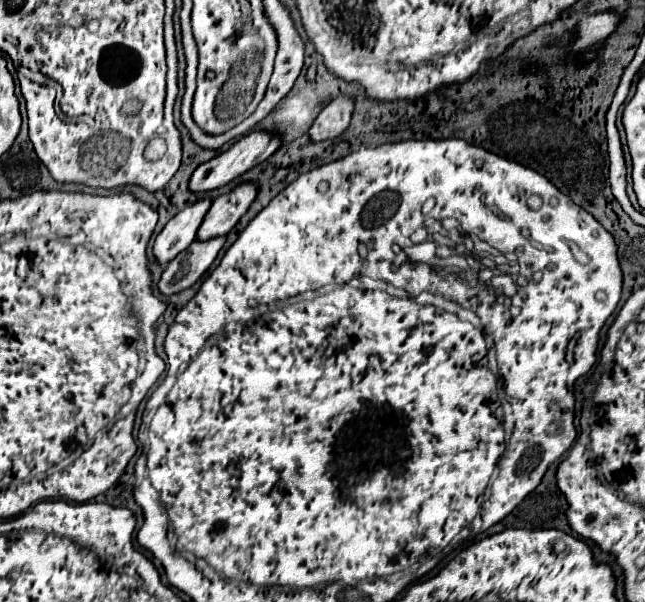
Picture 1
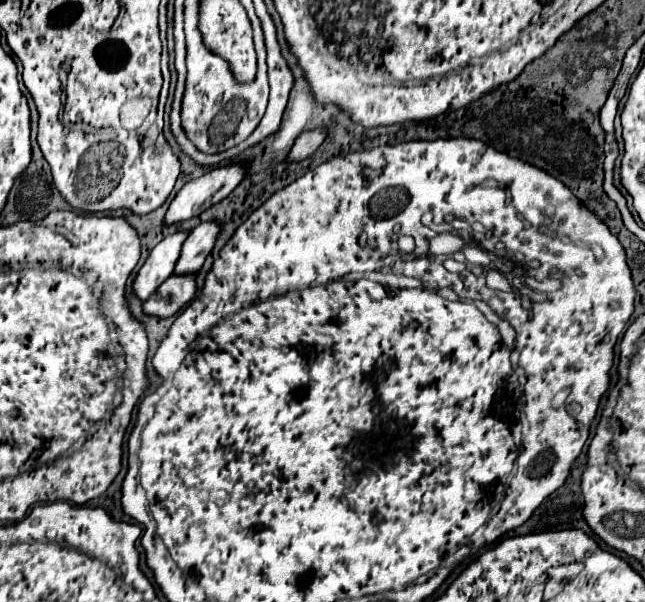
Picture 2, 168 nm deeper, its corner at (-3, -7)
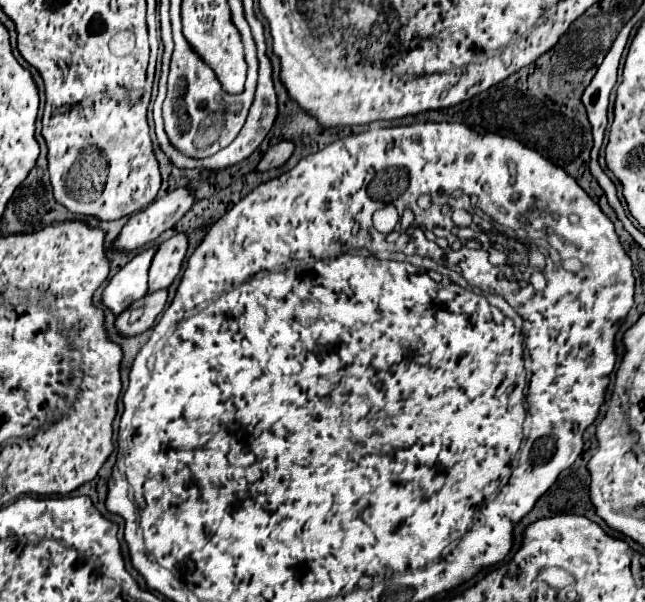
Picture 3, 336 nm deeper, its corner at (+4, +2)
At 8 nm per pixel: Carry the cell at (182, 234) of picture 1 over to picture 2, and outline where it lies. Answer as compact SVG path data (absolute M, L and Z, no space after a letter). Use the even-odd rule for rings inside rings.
M176 231L168 237L164 237L150 251L146 263L142 265L142 269L138 271L136 281L134 281L134 293L142 301L146 301L148 295L152 295L152 291L156 291L156 287L160 287L160 283L174 271L186 237L188 237L188 231Z

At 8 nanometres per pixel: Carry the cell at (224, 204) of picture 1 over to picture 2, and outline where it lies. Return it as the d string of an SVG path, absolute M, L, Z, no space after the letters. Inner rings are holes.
M210 221L210 223L200 223L198 227L194 227L182 247L182 255L176 263L176 273L194 273L198 271L206 257L210 255L216 237L220 235L220 223L218 221Z

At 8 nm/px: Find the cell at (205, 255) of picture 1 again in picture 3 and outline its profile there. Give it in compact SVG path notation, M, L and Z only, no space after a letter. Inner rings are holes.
M161 290L159 294L145 294L141 300L137 300L129 310L125 310L117 320L115 320L115 330L117 334L131 338L139 336L145 330L149 330L155 322L155 318L161 314L167 302L167 290Z

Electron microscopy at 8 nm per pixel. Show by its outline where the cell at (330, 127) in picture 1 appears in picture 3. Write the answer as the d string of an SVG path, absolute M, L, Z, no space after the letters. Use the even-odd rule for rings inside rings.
M279 142L275 146L269 146L269 150L263 154L261 162L257 164L257 172L267 172L269 168L283 166L289 160L291 154L293 154L293 144L291 142Z

